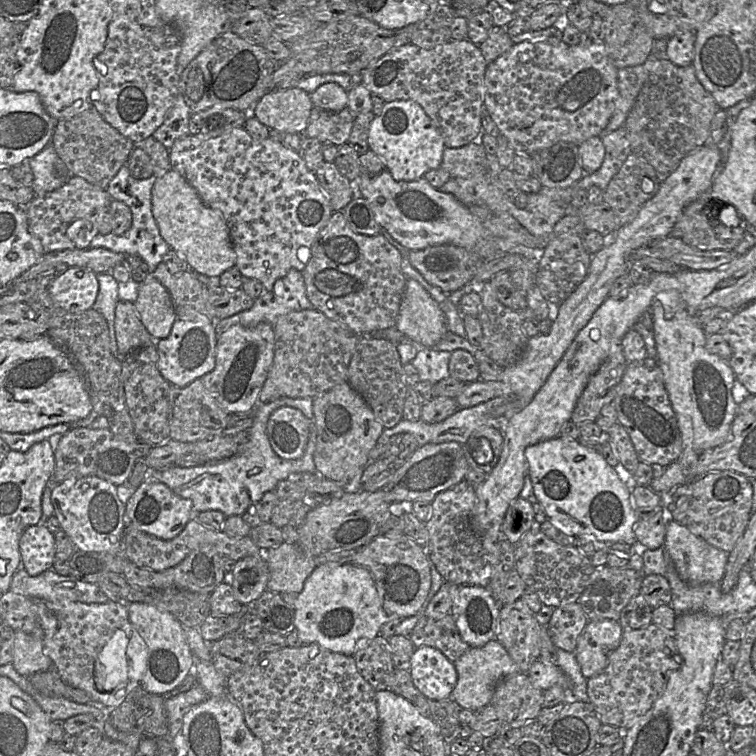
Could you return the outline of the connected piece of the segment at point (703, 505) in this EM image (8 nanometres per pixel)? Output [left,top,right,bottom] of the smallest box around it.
[667,471,753,553]

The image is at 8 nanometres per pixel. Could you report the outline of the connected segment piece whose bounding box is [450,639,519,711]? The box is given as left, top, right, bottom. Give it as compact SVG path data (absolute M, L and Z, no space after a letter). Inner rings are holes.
M496 639L482 647L470 647L454 662L458 679L450 700L471 711L477 711L490 704L498 682L505 676L519 672L505 647Z

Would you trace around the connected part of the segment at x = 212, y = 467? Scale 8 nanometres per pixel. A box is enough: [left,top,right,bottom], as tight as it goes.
[145,397,316,517]

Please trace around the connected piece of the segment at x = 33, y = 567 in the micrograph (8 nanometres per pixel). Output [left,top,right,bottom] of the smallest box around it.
[19,525,56,576]

